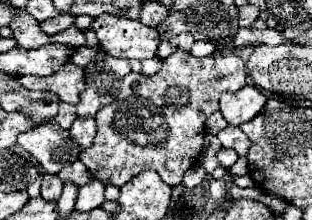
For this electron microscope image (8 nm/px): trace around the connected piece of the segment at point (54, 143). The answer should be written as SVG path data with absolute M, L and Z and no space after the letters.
M55 120L19 134L17 142L37 158L47 174L57 174L63 166L75 162L81 152L77 142L69 138L69 132L61 130Z

